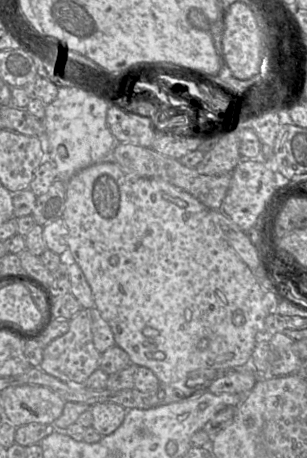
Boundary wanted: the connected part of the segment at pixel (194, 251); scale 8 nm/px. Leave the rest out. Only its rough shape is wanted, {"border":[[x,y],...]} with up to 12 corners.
{"border":[[165,180],[66,183],[68,258],[161,384],[248,366],[265,290]]}

